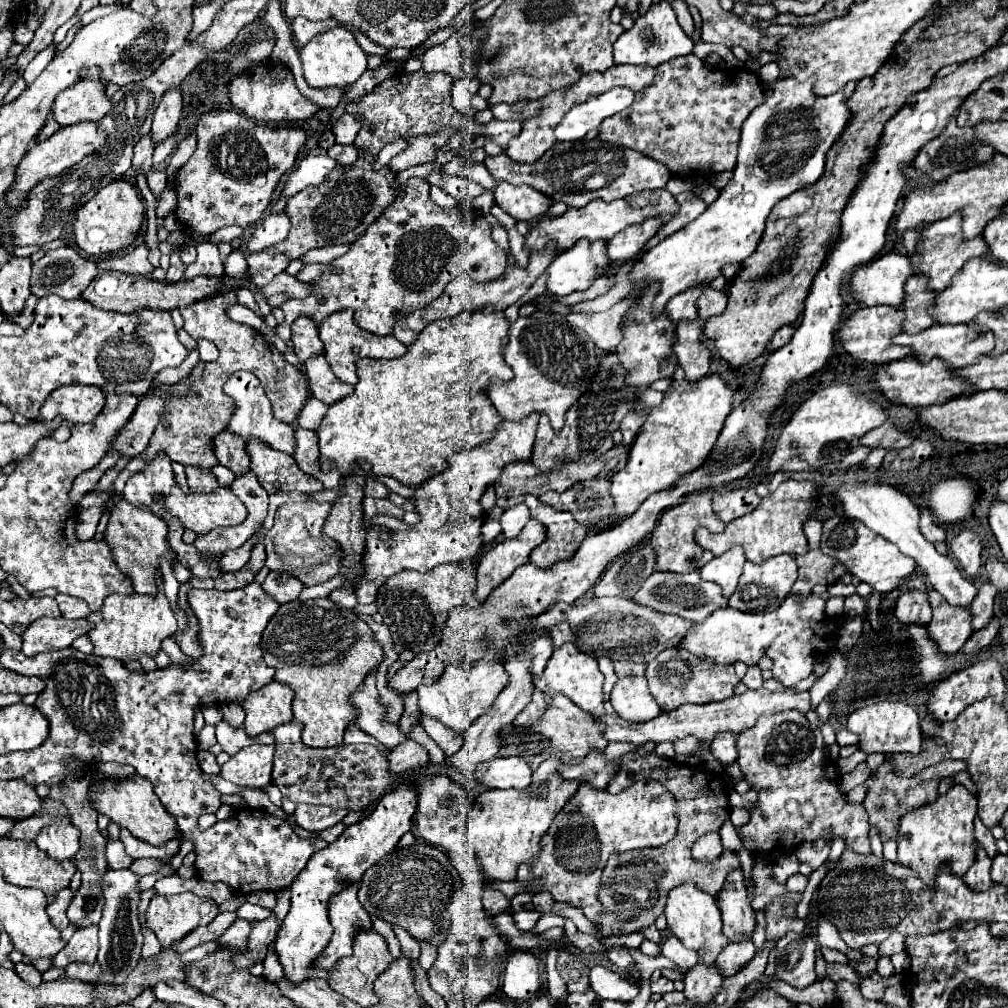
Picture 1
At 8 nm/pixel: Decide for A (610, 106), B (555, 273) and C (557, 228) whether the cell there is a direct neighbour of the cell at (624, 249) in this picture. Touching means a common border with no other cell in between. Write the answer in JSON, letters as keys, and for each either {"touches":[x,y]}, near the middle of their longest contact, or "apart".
{"A":"apart","B":{"touches":[607,254]},"C":{"touches":[633,224]}}

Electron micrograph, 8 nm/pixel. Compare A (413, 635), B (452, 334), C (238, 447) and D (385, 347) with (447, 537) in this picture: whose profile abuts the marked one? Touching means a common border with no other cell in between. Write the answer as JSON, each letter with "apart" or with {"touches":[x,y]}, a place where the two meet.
{"A":{"touches":[411,569]},"B":{"touches":[457,452]},"C":"apart","D":"apart"}

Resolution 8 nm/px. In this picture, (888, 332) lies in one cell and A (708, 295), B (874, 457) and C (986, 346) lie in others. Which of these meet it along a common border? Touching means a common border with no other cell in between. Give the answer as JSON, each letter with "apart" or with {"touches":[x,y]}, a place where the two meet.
{"A":"apart","B":"apart","C":{"touches":[901,344]}}

